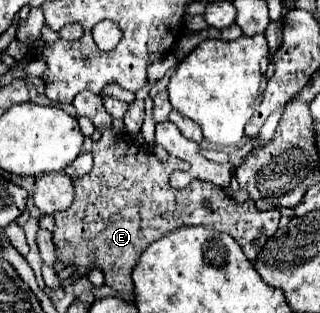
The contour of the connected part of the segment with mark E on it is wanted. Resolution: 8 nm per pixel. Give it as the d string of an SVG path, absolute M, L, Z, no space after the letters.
M84 90L74 98L72 106L76 108L78 116L86 116L96 126L96 130L102 132L102 138L98 142L94 142L94 146L92 146L92 154L94 154L92 172L74 180L76 198L74 198L72 206L64 212L54 214L54 220L56 220L54 244L58 248L58 260L64 264L74 264L80 276L86 276L92 268L100 268L104 272L106 284L110 288L114 288L122 294L130 294L134 290L132 270L134 270L138 258L142 256L144 248L148 248L154 240L162 238L168 232L174 232L182 226L204 226L204 228L228 232L240 244L246 258L250 262L254 262L254 256L258 256L258 252L262 252L262 244L266 244L266 240L270 236L274 236L274 232L278 230L278 220L280 220L278 210L266 210L266 212L258 210L252 200L248 200L246 204L236 204L222 188L218 188L210 182L194 178L182 190L172 188L170 174L174 170L188 170L188 164L178 158L172 158L172 156L168 158L168 162L160 162L150 150L136 146L136 144L128 144L126 134L114 134L112 118L106 112L102 98L98 94Z

